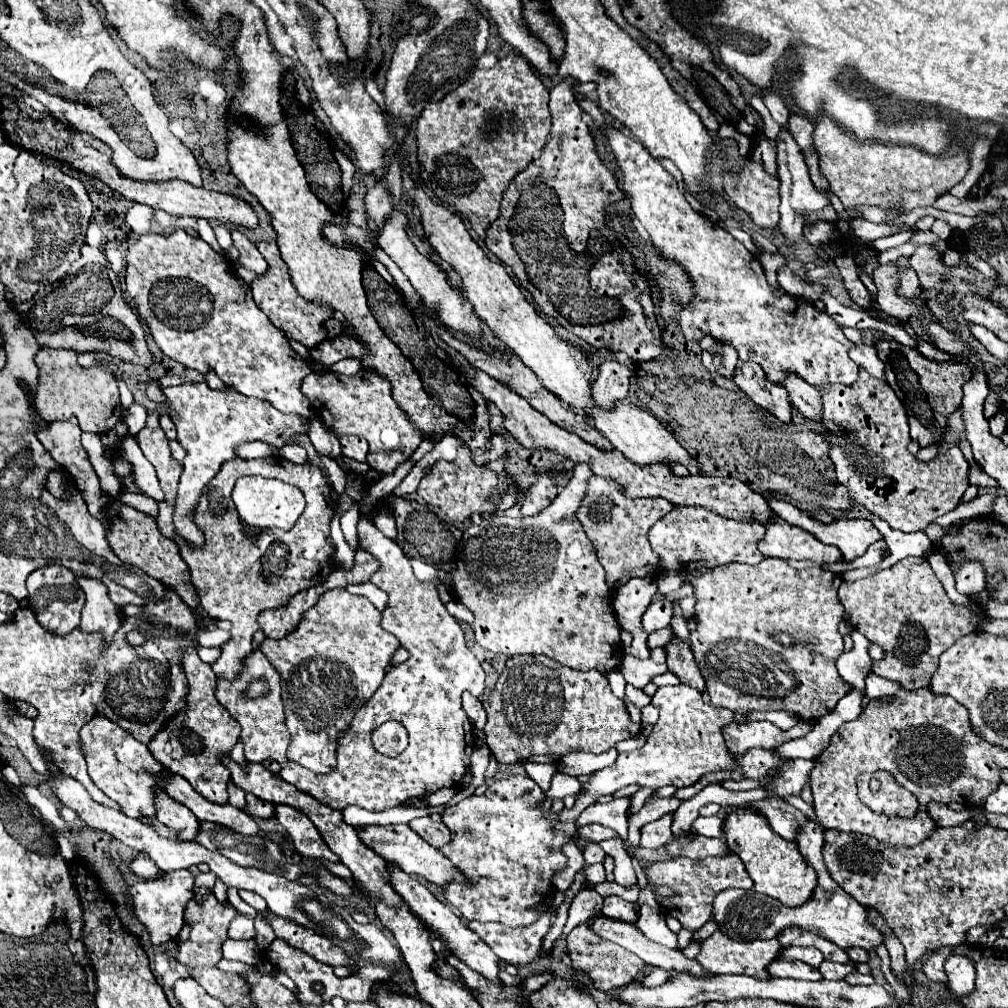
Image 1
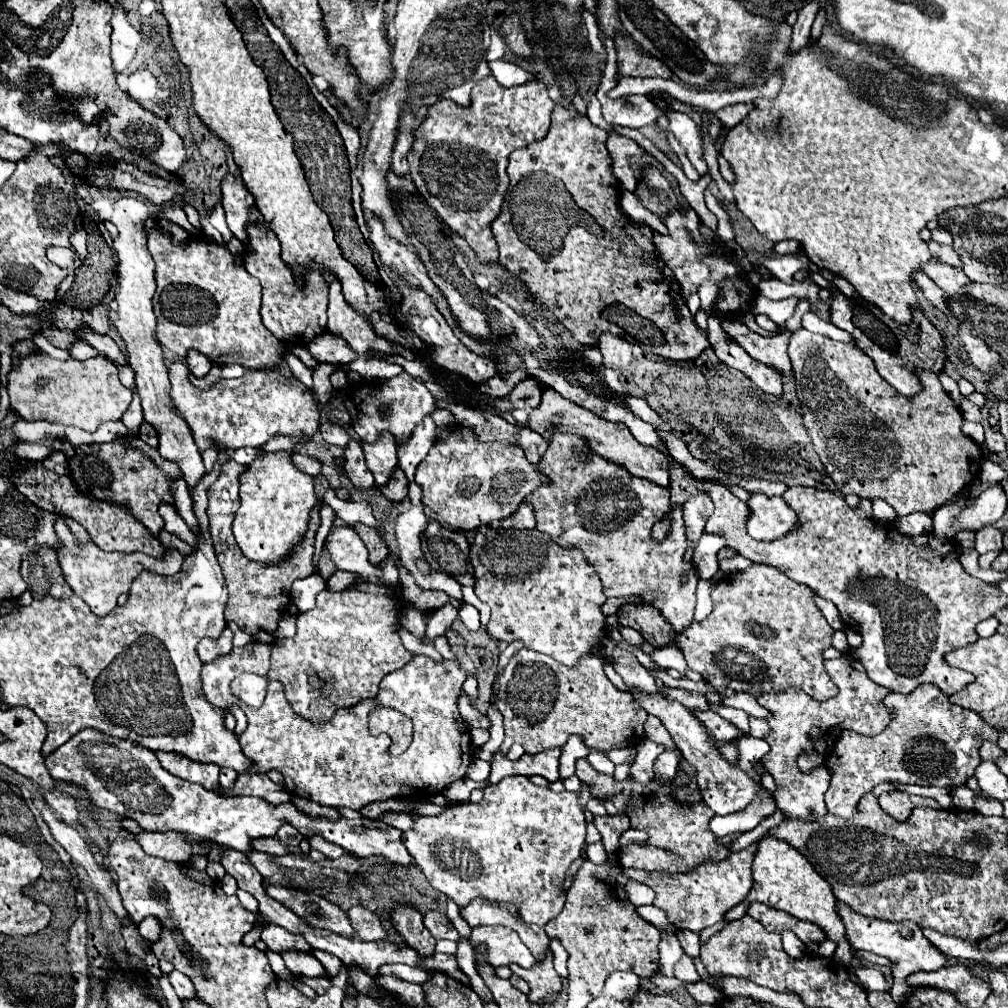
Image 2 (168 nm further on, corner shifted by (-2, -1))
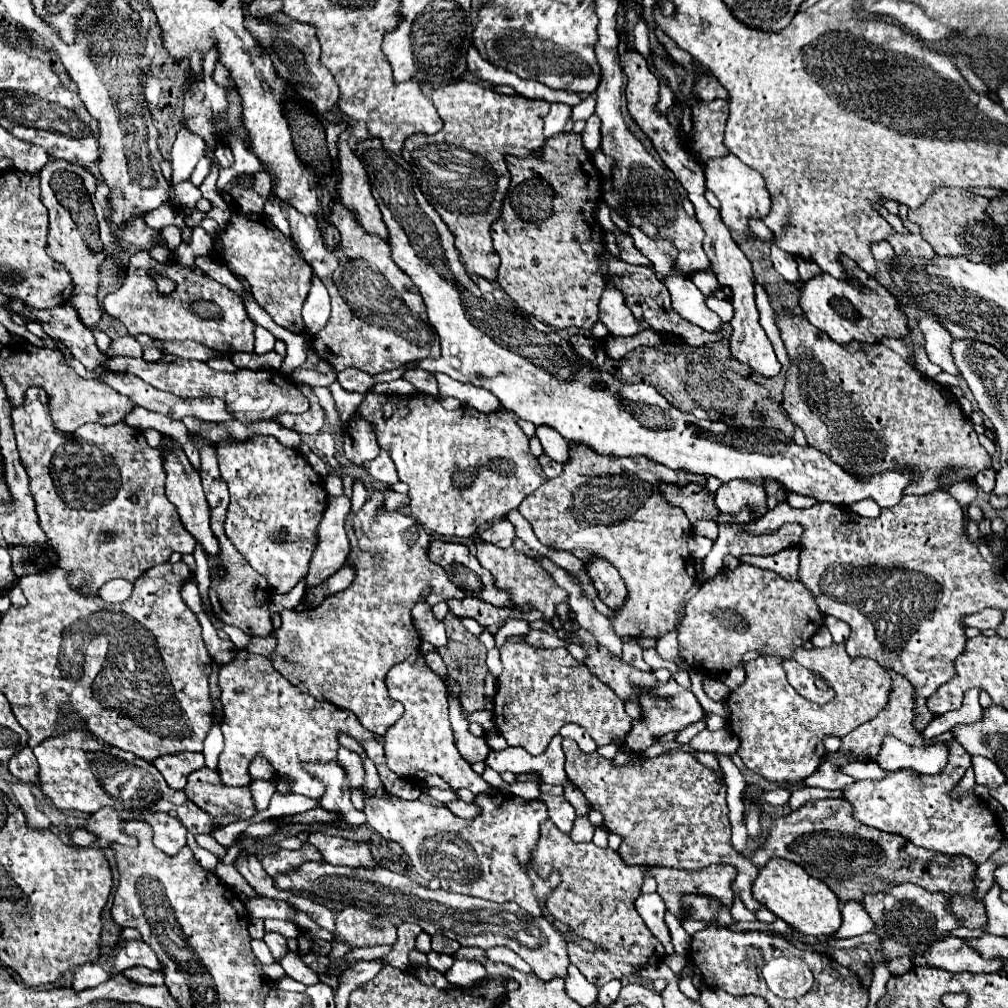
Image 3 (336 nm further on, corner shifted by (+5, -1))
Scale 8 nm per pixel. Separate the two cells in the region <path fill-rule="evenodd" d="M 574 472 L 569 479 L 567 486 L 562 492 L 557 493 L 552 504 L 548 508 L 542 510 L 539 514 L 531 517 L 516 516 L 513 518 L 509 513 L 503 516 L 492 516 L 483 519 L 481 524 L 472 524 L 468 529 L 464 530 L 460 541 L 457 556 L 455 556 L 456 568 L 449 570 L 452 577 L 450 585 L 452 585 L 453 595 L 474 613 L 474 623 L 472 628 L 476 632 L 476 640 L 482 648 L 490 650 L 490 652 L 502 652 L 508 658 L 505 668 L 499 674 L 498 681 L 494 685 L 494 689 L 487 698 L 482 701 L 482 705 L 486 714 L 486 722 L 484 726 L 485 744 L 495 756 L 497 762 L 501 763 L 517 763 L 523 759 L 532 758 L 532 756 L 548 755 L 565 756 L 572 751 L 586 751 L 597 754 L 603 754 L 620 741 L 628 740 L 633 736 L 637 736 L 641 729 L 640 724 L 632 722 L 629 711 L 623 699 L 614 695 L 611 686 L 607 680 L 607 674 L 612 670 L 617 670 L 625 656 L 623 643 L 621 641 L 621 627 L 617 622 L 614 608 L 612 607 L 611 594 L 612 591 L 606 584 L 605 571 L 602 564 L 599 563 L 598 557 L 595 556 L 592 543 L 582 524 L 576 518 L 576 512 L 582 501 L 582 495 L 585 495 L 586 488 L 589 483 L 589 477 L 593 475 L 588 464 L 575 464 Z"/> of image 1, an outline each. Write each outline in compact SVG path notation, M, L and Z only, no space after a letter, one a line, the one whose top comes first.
M586 463L575 464L573 470L564 490L557 493L552 504L539 514L516 518L509 513L492 516L464 530L455 556L456 568L449 570L452 577L450 585L455 599L474 613L472 628L482 648L502 652L506 656L542 654L572 670L586 672L595 669L607 675L620 666L625 647L604 568L576 518L582 495L585 495L593 473Z
M522 654L508 658L505 668L499 674L494 689L482 701L486 714L484 726L485 744L497 762L517 763L532 756L565 756L572 751L586 751L603 754L620 741L637 736L640 724L632 722L623 699L614 695L607 675L592 669L586 672L572 670L557 660L542 654Z

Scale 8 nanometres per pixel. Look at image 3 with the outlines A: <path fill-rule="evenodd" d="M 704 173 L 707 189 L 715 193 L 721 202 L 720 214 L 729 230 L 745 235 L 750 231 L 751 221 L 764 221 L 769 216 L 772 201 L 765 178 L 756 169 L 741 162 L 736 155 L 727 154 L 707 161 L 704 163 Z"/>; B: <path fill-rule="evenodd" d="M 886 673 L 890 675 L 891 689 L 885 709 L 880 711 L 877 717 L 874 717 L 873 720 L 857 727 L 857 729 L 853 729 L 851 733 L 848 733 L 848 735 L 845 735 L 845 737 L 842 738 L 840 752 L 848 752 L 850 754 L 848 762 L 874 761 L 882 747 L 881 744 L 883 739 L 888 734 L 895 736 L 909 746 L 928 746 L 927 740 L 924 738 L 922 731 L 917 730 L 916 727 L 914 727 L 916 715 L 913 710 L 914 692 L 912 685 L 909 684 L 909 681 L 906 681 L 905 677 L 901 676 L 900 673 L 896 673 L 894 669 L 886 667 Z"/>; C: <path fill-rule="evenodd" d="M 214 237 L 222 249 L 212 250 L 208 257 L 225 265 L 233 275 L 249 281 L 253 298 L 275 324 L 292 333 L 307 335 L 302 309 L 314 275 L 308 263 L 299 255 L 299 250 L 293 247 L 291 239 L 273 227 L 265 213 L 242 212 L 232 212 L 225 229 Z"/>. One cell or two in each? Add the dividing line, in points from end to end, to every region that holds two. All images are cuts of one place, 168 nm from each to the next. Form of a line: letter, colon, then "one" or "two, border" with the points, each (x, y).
A: one
B: one
C: one

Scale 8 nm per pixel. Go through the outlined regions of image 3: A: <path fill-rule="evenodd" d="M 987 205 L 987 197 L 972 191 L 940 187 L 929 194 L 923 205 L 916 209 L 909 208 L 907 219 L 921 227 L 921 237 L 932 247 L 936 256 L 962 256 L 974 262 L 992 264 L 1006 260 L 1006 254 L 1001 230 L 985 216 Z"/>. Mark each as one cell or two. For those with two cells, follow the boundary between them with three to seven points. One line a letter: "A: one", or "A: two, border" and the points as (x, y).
A: one

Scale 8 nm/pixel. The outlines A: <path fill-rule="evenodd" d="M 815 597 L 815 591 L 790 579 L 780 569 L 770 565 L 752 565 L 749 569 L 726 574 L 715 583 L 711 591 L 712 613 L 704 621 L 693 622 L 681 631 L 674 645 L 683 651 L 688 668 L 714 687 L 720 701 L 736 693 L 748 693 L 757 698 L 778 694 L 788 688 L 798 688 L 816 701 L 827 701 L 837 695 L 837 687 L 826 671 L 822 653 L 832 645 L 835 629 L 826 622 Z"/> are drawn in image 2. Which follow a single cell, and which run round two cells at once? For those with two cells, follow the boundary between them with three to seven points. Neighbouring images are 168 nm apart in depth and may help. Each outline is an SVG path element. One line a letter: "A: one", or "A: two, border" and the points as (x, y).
A: one

